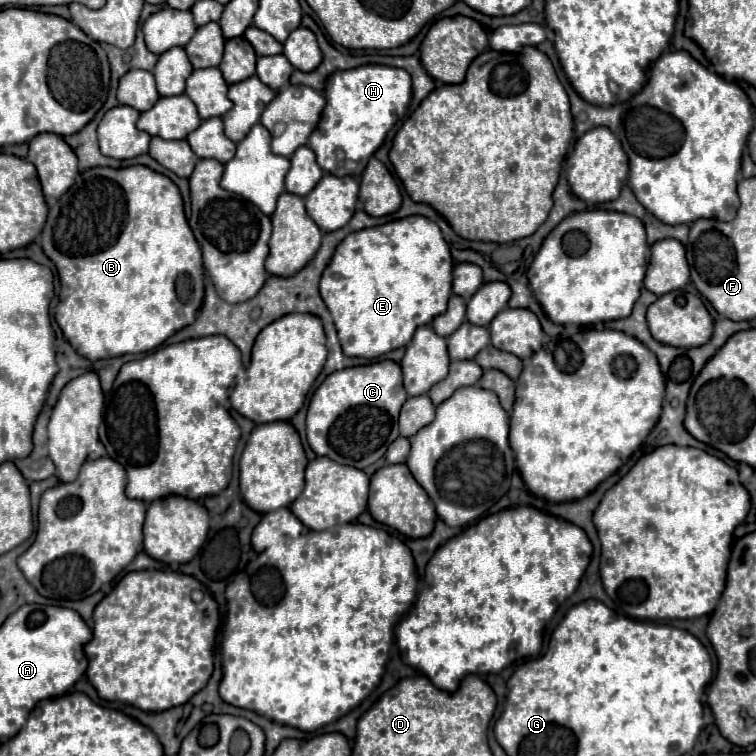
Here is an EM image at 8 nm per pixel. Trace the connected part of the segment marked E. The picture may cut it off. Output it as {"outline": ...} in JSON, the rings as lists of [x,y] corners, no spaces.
{"outline":[[[426,216],[400,218],[348,234],[336,246],[320,280],[320,294],[334,318],[344,354],[374,360],[390,350],[406,346],[418,326],[430,324],[434,316],[446,311],[448,296],[452,294],[452,266],[450,246],[438,224]]]}

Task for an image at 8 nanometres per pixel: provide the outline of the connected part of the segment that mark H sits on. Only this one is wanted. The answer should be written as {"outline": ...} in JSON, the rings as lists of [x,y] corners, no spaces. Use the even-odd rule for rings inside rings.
{"outline":[[[364,64],[330,74],[326,80],[324,96],[326,106],[318,126],[308,138],[308,146],[314,150],[316,160],[324,172],[334,176],[360,176],[364,164],[384,142],[388,130],[406,114],[406,106],[412,96],[412,82],[410,74],[402,68]],[[346,160],[356,162],[356,170],[346,170]]]}

